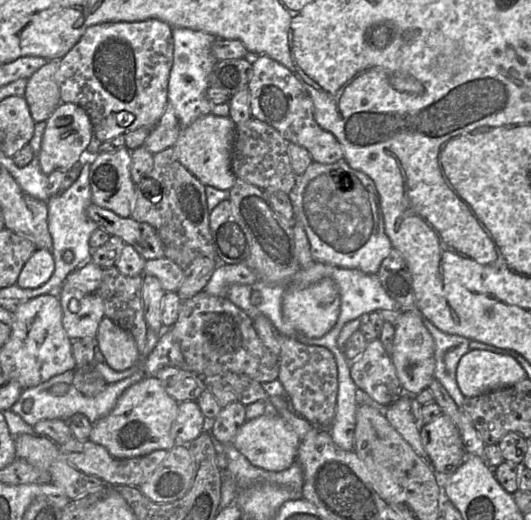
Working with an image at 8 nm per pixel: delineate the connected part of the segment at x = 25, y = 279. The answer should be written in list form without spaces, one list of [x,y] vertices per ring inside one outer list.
[[[38,248],[22,268],[16,285],[35,289],[46,284],[55,271],[55,260],[51,250]]]

